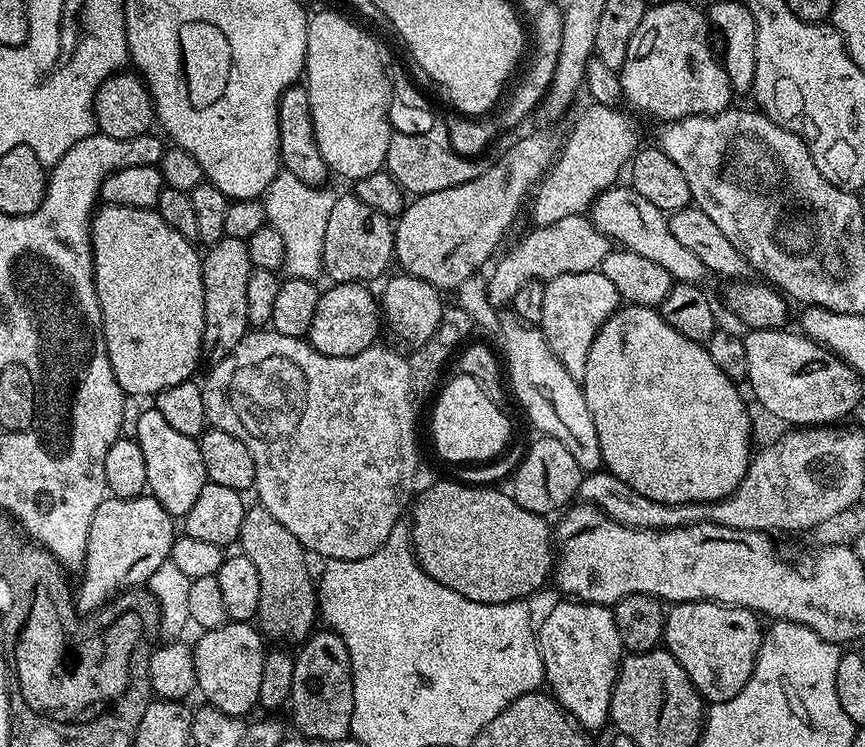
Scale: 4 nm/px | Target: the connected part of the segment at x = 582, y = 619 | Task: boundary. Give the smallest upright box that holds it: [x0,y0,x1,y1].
[538,598,622,730]

